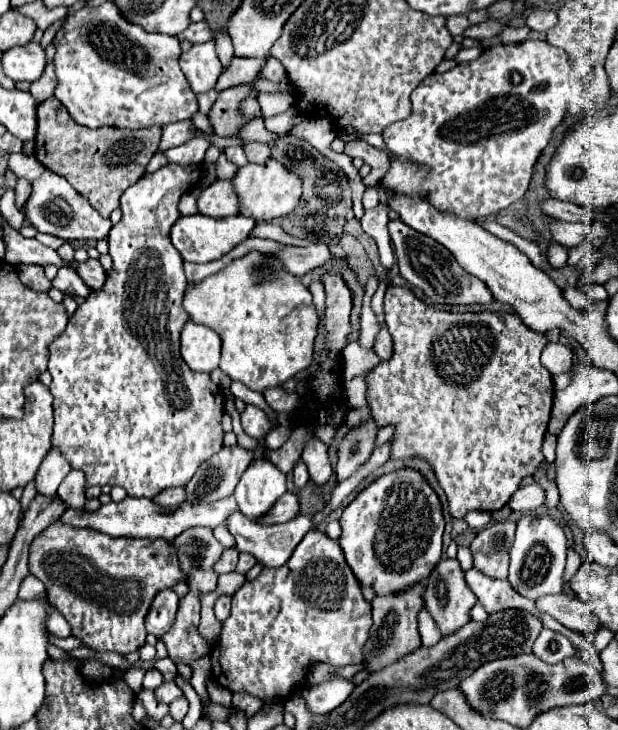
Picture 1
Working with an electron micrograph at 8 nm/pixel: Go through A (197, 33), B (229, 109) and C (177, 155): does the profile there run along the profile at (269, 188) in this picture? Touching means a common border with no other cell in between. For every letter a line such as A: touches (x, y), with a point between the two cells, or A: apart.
A: apart
B: apart
C: apart

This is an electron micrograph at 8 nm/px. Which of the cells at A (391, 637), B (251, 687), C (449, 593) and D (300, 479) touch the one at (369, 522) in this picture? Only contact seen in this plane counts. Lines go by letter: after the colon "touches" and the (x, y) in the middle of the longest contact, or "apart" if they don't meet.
A: touches (399, 590)
B: touches (349, 565)
C: touches (432, 569)
D: apart

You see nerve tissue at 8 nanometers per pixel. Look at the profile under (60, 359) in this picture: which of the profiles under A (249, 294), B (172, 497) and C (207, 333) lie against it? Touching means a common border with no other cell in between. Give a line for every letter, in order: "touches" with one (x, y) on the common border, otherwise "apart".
A: touches (182, 303)
B: touches (168, 488)
C: touches (182, 357)

